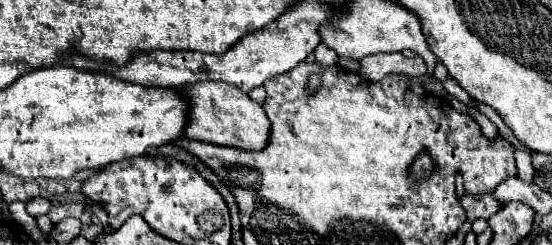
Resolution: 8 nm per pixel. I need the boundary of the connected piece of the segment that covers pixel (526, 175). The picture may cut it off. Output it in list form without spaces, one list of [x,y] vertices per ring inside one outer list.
[[[516,149],[516,165],[518,165],[518,177],[522,179],[522,181],[528,181],[528,183],[532,183],[532,179],[534,179],[534,167],[532,167],[532,159],[530,157],[524,157],[524,153],[520,153],[518,149]]]

